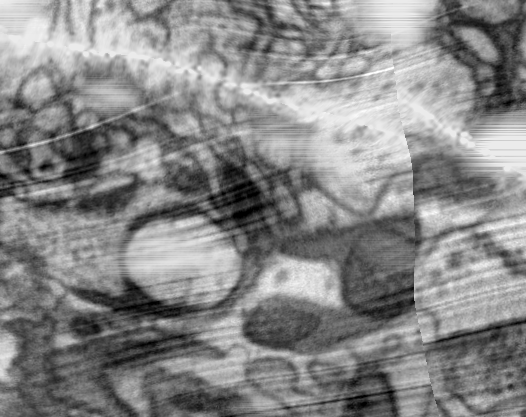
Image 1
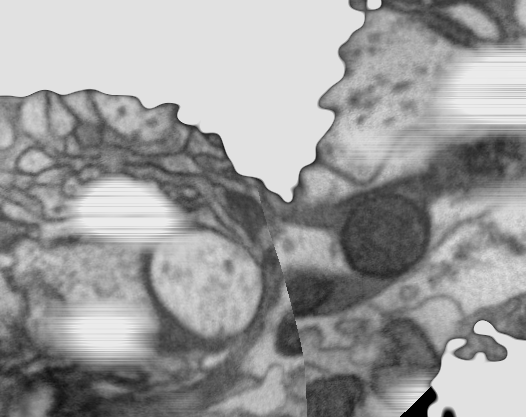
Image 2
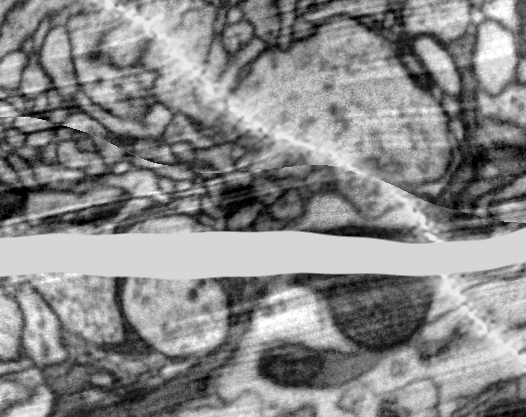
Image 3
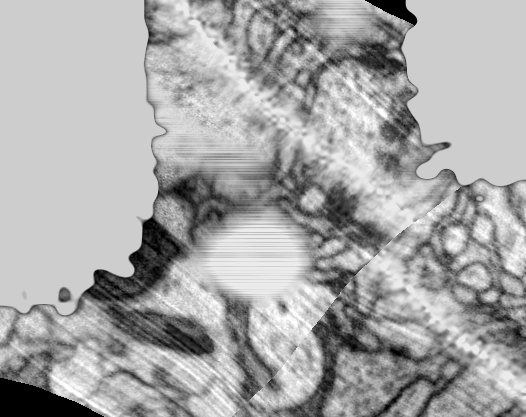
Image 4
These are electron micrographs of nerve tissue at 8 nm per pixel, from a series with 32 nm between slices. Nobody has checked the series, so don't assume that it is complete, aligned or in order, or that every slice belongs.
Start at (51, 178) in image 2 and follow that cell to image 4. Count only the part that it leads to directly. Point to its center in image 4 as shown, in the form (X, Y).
(466, 295)

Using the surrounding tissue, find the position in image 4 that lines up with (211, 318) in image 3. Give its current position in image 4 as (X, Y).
(264, 323)

